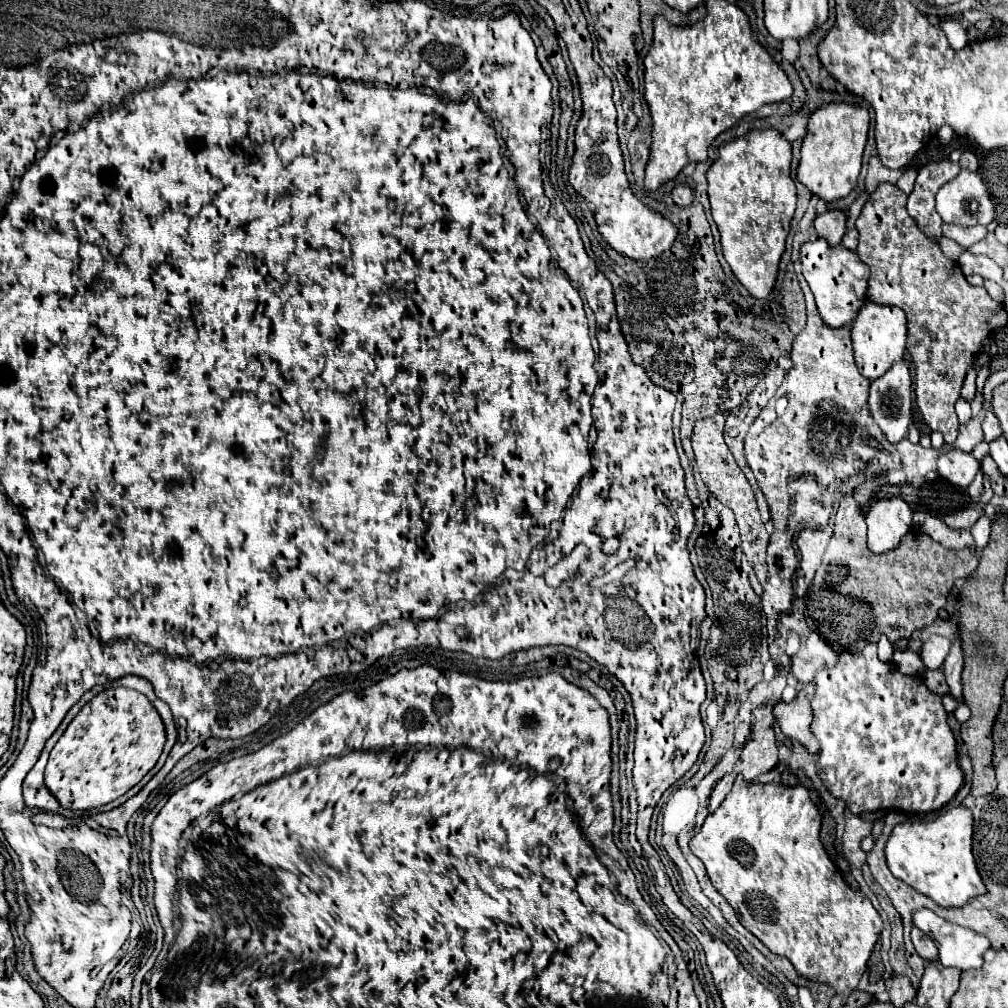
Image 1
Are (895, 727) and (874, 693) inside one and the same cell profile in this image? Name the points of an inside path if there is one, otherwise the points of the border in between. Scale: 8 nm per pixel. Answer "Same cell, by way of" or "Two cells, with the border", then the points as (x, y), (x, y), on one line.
Same cell, by way of (889, 707), (884, 691)

